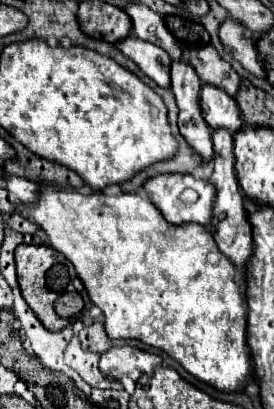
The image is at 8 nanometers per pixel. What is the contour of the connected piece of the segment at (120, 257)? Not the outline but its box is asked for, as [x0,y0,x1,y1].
[19,186,253,392]

